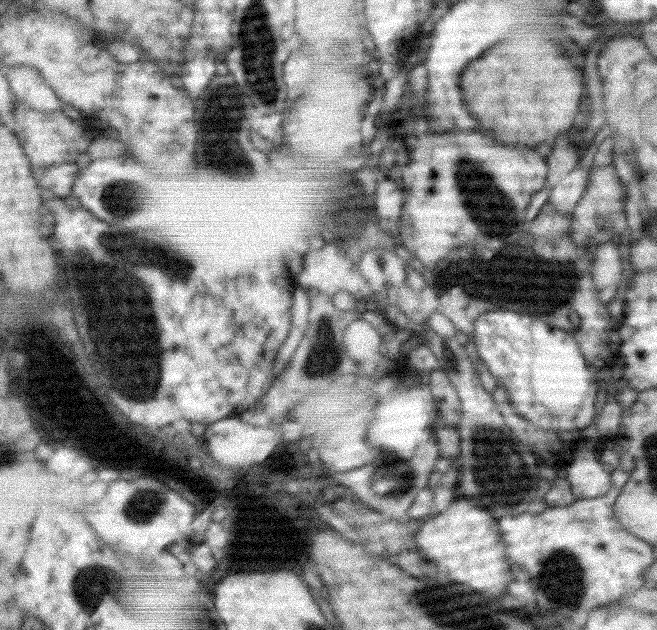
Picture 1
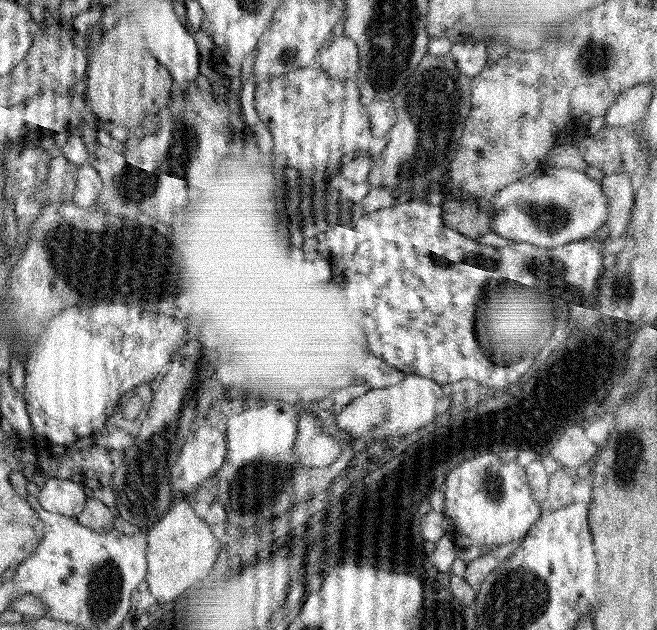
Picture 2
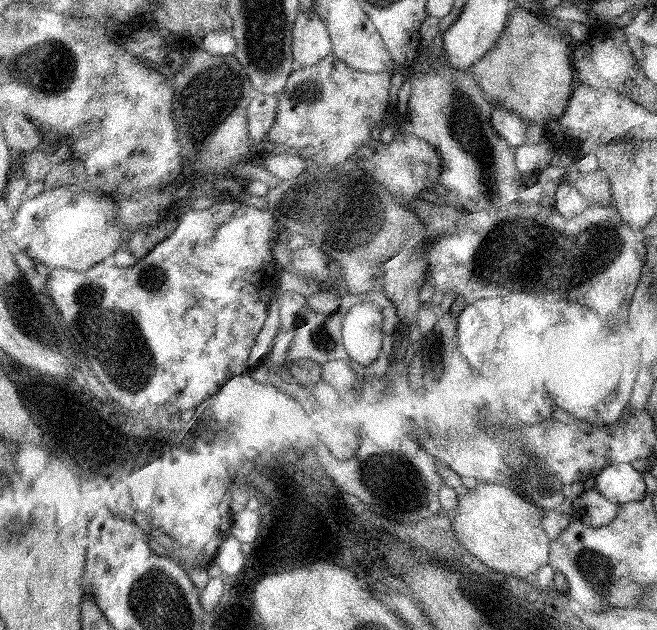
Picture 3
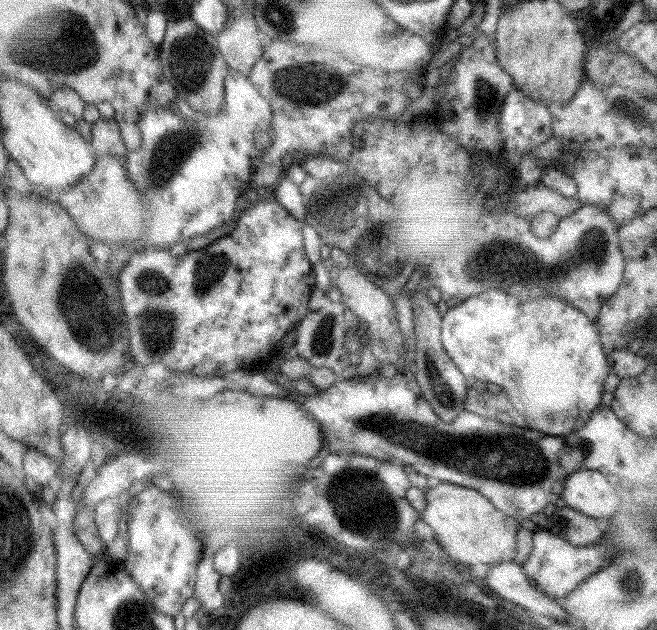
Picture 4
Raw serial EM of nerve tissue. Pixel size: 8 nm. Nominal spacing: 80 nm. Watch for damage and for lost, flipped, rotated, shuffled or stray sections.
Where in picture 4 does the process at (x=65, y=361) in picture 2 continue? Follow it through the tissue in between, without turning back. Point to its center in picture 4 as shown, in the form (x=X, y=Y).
(x=548, y=359)

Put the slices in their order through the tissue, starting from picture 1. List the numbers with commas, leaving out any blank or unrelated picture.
1, 2, 3, 4

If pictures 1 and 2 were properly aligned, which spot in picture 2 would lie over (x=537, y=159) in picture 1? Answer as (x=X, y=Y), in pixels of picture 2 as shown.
(x=117, y=145)

